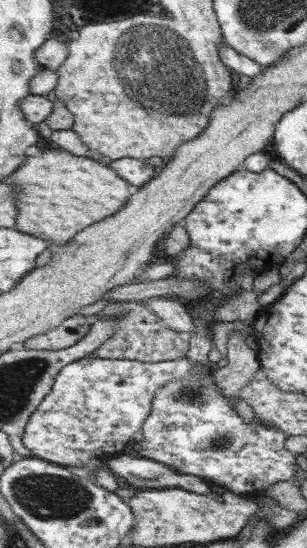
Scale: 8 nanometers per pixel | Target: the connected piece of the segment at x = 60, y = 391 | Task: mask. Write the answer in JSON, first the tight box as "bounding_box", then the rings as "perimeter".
{"bounding_box":[24,357,207,468],"perimeter":[[[86,357],[69,363],[56,375],[51,393],[29,417],[24,427],[25,449],[35,458],[61,467],[83,468],[93,455],[111,457],[143,429],[139,425],[147,421],[152,400],[166,382],[207,363],[195,364],[187,357],[155,363]]]}

